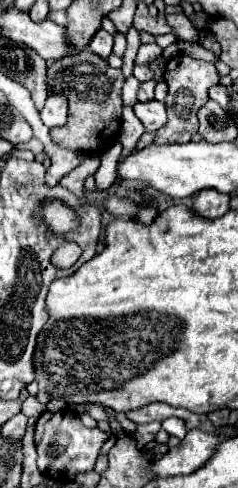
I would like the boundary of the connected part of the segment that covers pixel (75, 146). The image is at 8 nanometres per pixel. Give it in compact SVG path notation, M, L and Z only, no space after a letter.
M85 50L83 54L65 56L61 60L55 60L49 64L49 70L53 70L53 74L51 74L53 90L67 94L67 98L69 98L69 120L63 128L51 130L51 140L55 144L59 144L61 148L75 150L75 152L81 152L85 156L93 156L97 152L105 152L107 148L111 148L111 144L117 140L119 128L121 128L121 110L123 110L121 88L123 88L123 80L125 80L123 72L111 68L103 58L91 54L89 50Z

